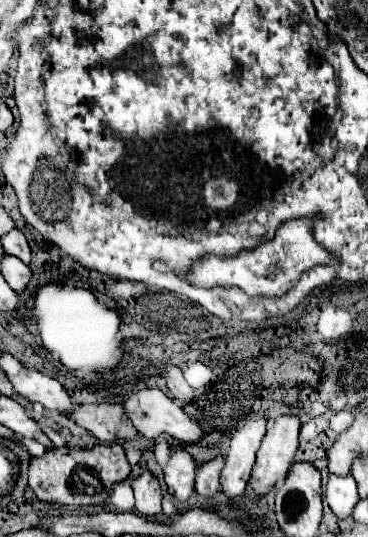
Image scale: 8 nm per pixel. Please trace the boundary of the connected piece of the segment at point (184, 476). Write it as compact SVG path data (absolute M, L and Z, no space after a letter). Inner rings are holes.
M184 449L174 451L164 467L164 481L170 495L174 495L178 501L186 501L194 493L194 479L196 479L194 459Z

